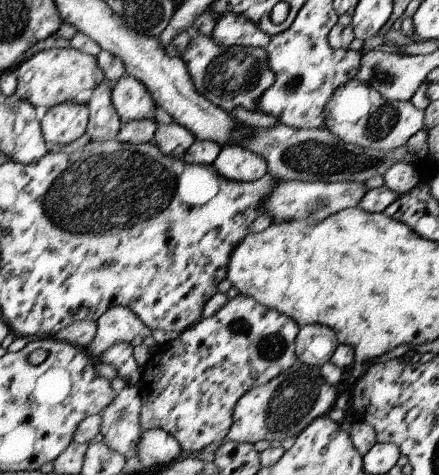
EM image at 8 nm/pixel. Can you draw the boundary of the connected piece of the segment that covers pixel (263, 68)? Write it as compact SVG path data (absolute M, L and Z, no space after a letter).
M192 33L190 43L180 58L185 63L185 68L188 68L187 72L196 91L228 113L237 107L243 107L246 111L256 111L255 101L275 80L264 48L220 48L213 42L212 37L202 33Z

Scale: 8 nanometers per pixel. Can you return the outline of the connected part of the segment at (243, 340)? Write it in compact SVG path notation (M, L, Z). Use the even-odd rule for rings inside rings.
M239 294L235 298L232 298L232 300L228 300L228 302L226 302L226 304L224 304L224 306L222 306L214 316L210 316L210 318L201 318L201 320L197 321L191 328L188 328L186 331L178 334L177 337L174 337L174 340L163 345L159 345L155 351L151 352L148 361L143 366L140 380L141 386L138 388L141 392L142 400L142 407L139 416L142 430L146 431L154 428L163 429L180 444L184 455L198 454L212 442L224 442L232 424L234 424L233 413L238 400L244 394L247 394L252 388L270 383L274 378L276 378L276 376L287 372L298 361L295 352L295 343L296 338L300 333L300 328L301 327L292 318L277 312L275 309L270 309L259 304L251 297Z

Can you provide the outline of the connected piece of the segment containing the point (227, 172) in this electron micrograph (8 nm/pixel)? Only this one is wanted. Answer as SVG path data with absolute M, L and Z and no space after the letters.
M226 145L212 164L217 172L230 181L255 182L268 173L267 161L239 145Z

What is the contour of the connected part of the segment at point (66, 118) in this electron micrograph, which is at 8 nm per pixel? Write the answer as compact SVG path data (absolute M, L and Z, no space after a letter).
M64 102L48 109L41 122L44 141L50 145L68 145L87 132L89 124L87 104Z

